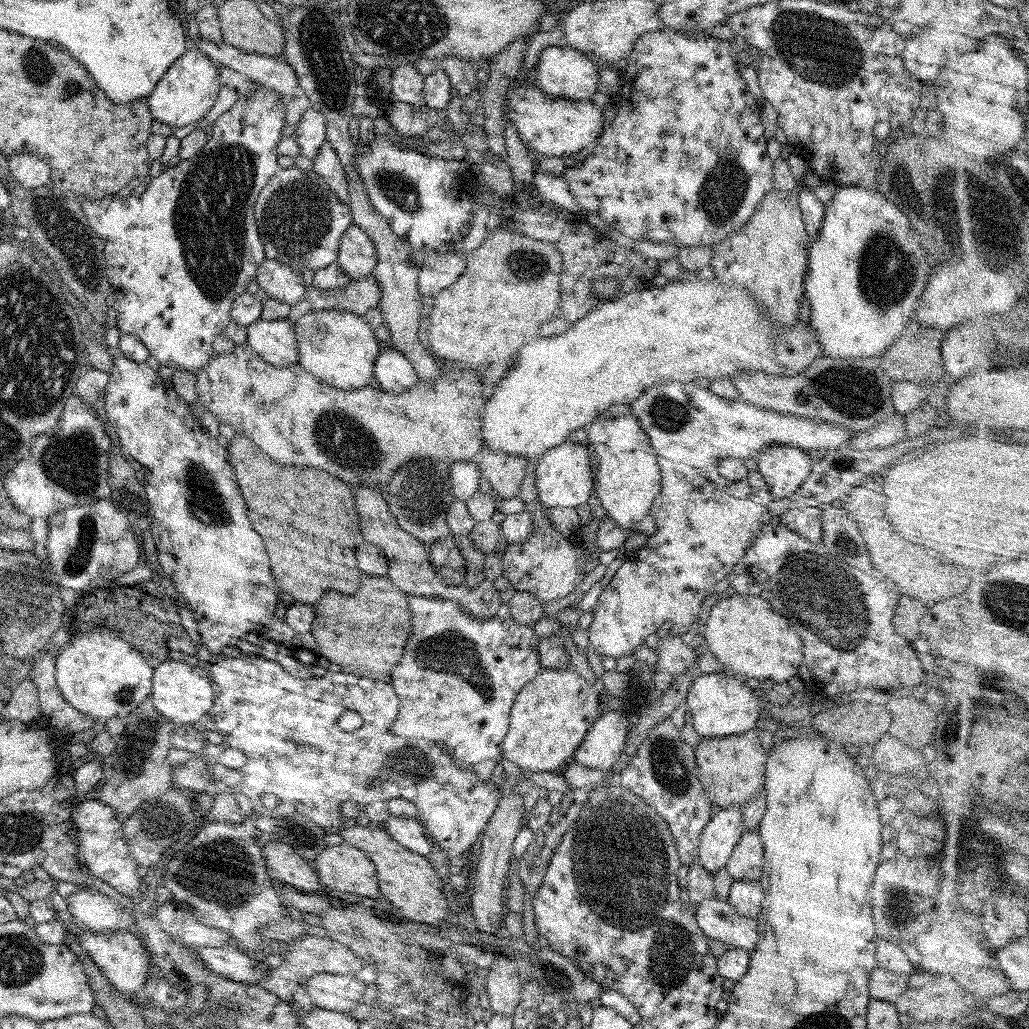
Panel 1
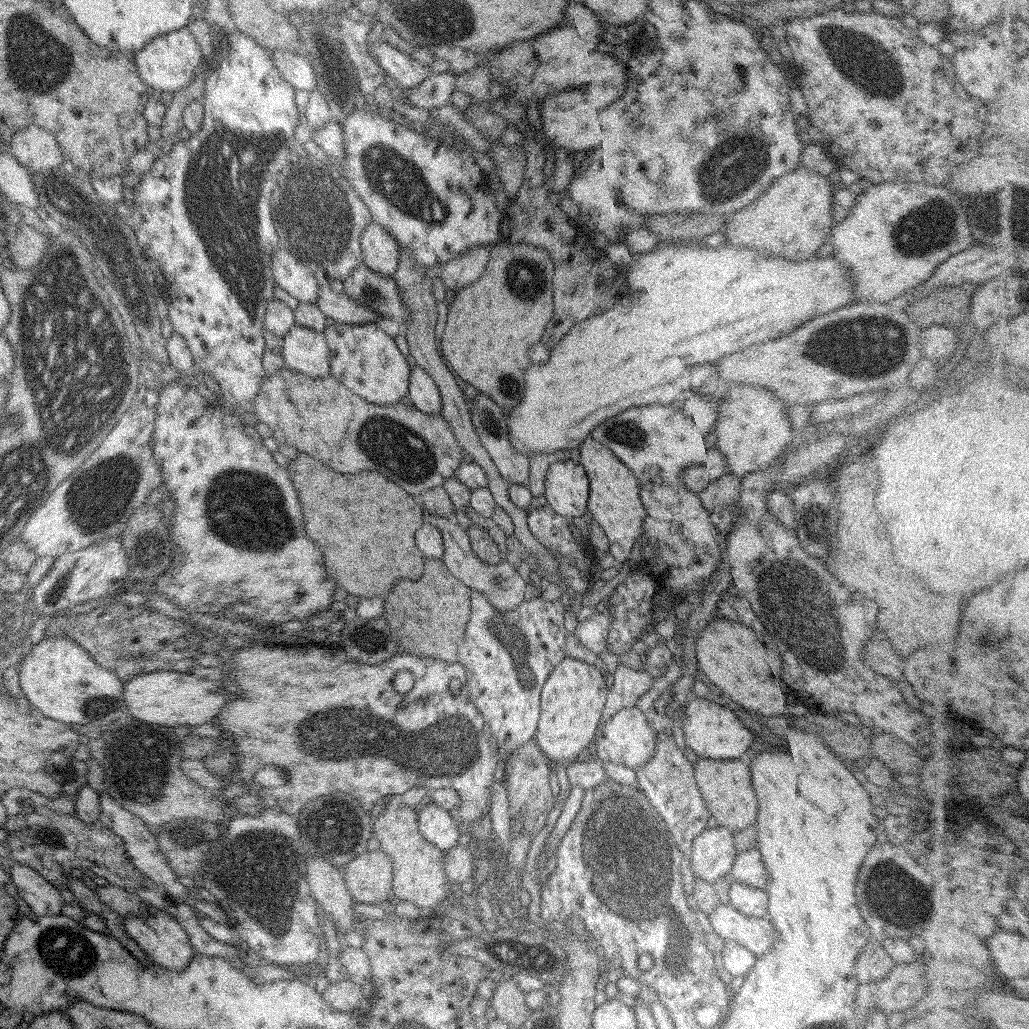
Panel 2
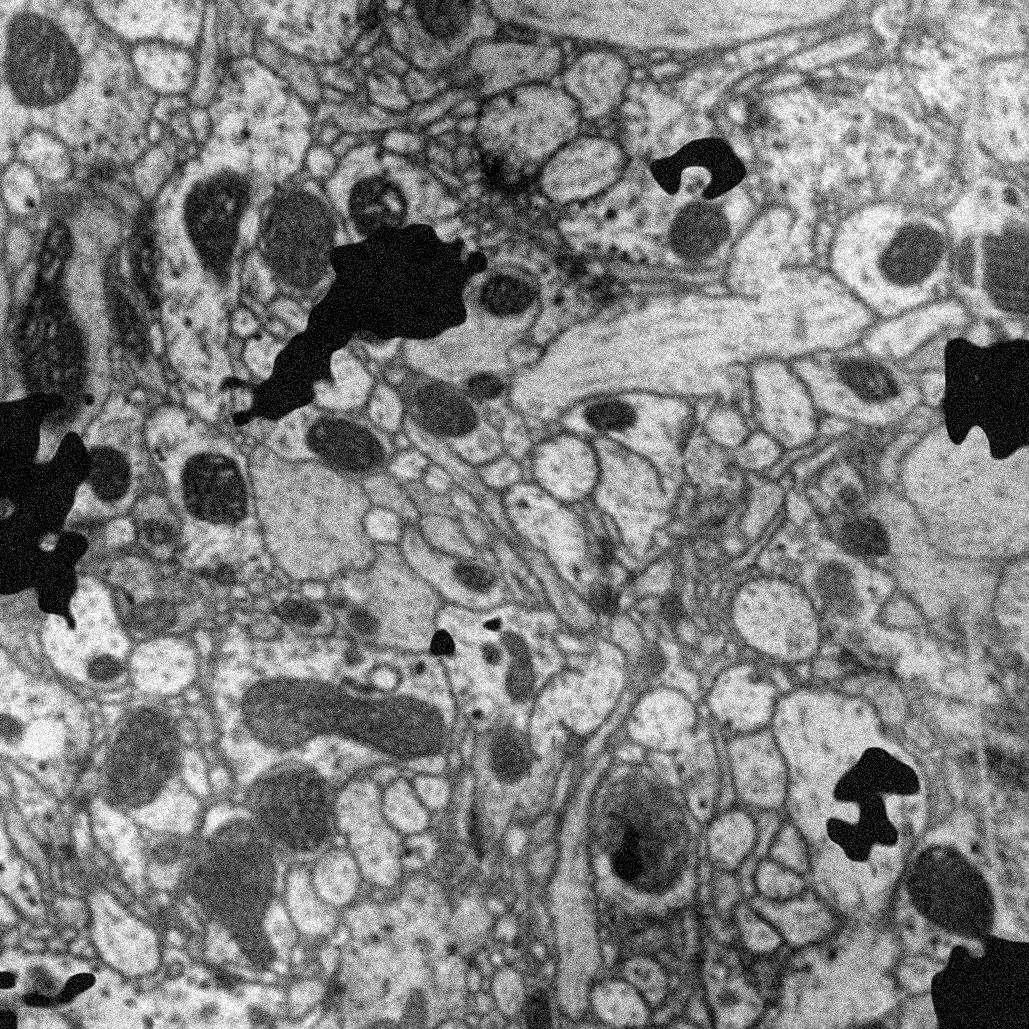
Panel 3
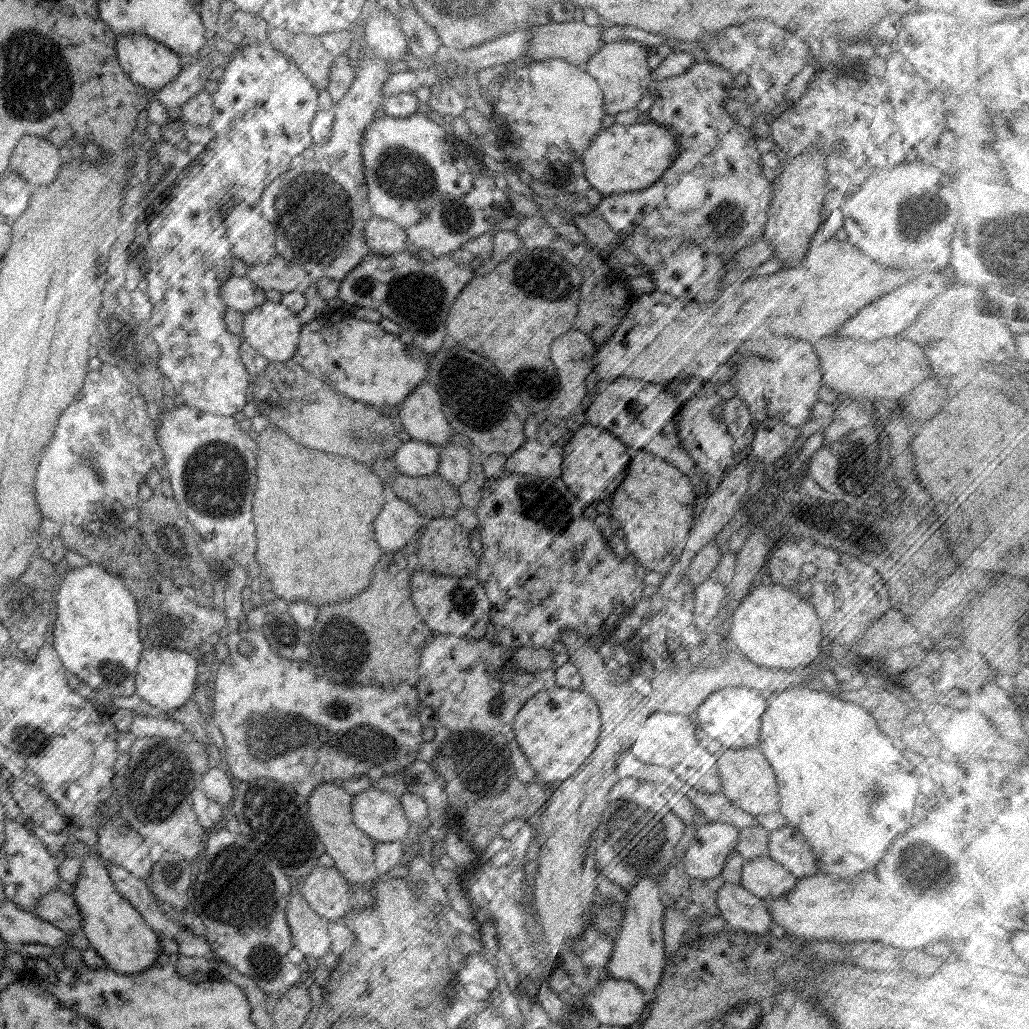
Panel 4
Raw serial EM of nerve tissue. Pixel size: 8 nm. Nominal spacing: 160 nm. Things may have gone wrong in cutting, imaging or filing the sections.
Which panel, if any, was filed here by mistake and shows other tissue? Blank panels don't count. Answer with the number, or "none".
none

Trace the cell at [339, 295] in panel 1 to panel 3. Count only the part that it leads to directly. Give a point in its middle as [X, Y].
[283, 307]

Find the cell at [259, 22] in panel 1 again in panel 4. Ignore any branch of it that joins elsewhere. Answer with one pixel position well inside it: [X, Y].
[315, 61]

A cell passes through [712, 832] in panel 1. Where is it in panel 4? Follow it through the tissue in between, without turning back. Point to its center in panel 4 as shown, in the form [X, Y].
[707, 853]

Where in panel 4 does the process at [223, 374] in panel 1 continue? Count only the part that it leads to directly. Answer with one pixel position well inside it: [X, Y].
[313, 415]

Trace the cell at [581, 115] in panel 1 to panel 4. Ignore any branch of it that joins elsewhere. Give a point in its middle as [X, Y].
[622, 159]

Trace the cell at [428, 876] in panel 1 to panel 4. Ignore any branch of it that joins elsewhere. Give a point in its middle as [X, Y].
[353, 851]

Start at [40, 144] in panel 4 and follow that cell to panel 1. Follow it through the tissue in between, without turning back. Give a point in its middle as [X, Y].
[30, 171]

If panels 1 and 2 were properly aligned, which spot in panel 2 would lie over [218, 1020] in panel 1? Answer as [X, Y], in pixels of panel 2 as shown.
[254, 1023]

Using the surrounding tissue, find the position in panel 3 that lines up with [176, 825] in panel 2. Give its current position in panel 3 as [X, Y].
[157, 825]

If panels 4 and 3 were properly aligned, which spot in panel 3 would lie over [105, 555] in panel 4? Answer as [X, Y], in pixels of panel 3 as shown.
[107, 551]

